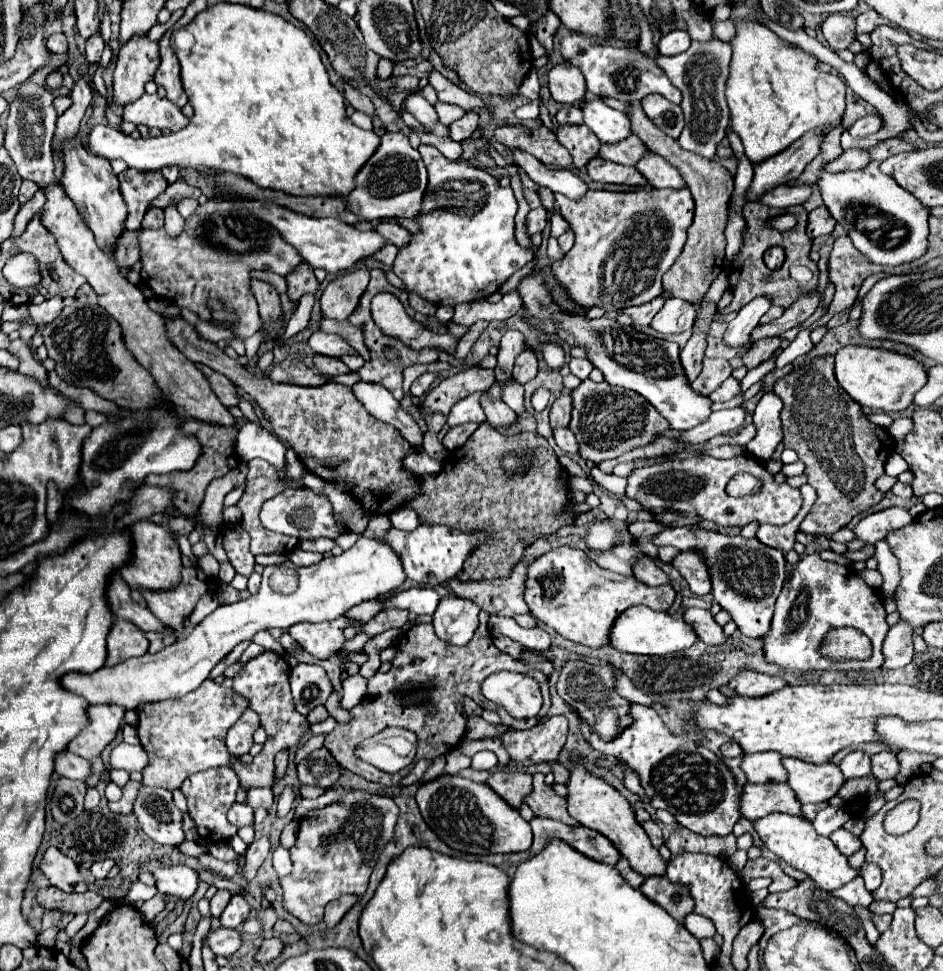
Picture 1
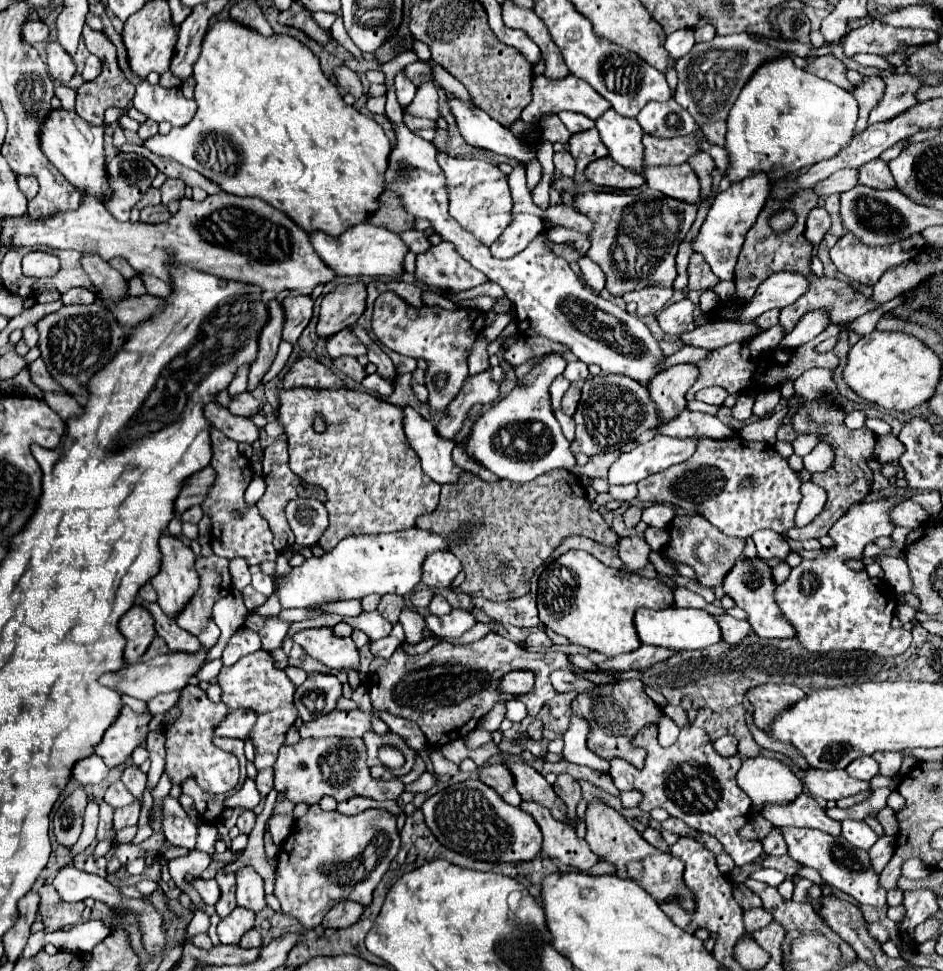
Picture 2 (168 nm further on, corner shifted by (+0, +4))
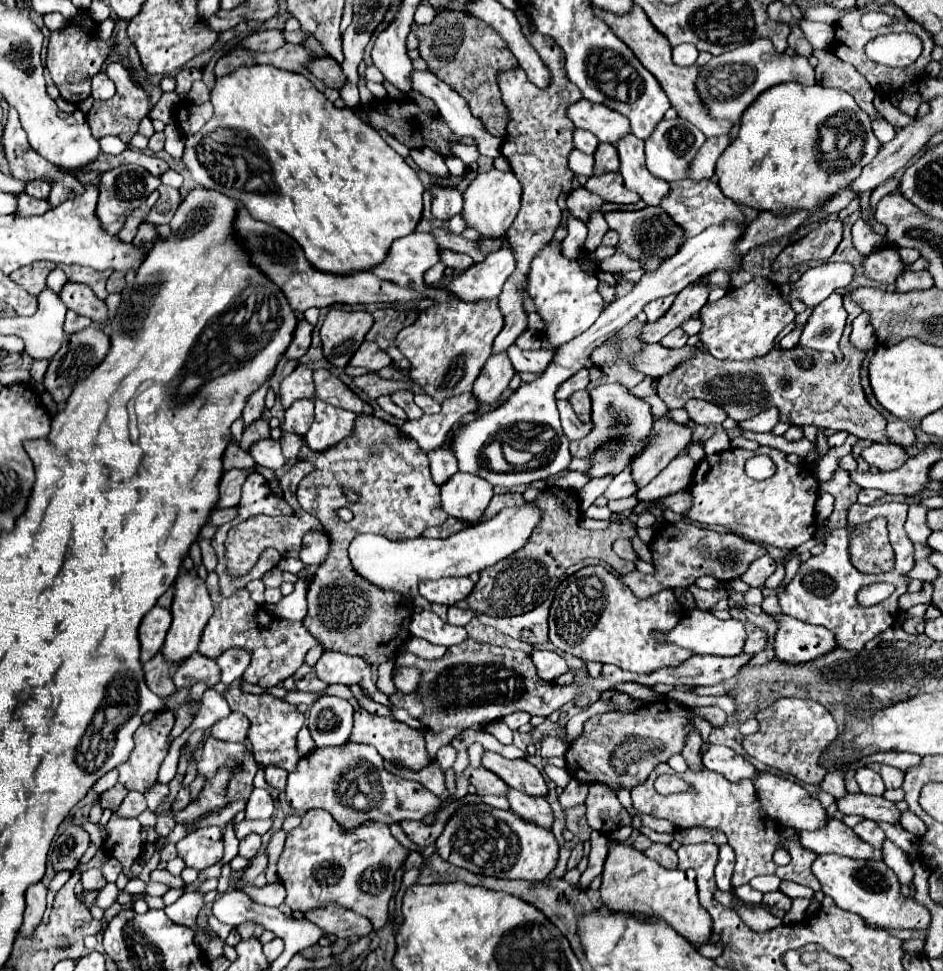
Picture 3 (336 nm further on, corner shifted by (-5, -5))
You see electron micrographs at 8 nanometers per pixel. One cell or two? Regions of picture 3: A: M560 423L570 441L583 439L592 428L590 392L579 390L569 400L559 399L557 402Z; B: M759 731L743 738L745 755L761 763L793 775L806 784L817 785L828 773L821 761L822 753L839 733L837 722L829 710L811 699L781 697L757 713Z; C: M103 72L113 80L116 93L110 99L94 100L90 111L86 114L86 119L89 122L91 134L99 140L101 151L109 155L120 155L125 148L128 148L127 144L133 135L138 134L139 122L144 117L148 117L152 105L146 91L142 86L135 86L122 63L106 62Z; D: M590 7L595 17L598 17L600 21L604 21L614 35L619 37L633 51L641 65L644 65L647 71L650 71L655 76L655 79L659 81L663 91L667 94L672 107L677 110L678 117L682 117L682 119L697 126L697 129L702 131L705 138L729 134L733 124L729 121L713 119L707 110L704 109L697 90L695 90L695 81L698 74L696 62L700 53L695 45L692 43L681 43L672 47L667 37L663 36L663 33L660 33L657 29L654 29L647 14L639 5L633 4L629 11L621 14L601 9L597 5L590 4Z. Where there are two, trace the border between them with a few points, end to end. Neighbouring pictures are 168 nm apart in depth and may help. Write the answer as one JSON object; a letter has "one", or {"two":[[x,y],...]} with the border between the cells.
{"A":{"two":[[568,400],[575,415],[583,422],[590,423]]},"B":"one","C":{"two":[[99,140],[105,134],[116,134],[126,145]]},"D":{"two":[[672,47],[671,59],[674,62],[680,66],[693,65],[695,67]]}}

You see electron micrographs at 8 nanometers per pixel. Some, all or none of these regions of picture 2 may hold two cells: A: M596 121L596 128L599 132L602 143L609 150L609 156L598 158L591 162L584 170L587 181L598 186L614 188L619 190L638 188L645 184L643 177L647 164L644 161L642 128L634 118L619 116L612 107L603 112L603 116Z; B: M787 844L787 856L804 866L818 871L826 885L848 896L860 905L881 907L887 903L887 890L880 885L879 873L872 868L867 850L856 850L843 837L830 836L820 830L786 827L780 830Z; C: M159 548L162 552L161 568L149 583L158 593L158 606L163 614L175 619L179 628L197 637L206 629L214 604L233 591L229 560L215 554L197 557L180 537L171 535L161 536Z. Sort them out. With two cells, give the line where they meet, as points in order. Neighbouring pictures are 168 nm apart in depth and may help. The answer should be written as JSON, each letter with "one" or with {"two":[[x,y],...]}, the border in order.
{"A":{"two":[[609,154],[622,166],[642,175]]},"B":"one","C":{"two":[[196,556],[194,566],[199,580],[198,589],[175,619]]}}

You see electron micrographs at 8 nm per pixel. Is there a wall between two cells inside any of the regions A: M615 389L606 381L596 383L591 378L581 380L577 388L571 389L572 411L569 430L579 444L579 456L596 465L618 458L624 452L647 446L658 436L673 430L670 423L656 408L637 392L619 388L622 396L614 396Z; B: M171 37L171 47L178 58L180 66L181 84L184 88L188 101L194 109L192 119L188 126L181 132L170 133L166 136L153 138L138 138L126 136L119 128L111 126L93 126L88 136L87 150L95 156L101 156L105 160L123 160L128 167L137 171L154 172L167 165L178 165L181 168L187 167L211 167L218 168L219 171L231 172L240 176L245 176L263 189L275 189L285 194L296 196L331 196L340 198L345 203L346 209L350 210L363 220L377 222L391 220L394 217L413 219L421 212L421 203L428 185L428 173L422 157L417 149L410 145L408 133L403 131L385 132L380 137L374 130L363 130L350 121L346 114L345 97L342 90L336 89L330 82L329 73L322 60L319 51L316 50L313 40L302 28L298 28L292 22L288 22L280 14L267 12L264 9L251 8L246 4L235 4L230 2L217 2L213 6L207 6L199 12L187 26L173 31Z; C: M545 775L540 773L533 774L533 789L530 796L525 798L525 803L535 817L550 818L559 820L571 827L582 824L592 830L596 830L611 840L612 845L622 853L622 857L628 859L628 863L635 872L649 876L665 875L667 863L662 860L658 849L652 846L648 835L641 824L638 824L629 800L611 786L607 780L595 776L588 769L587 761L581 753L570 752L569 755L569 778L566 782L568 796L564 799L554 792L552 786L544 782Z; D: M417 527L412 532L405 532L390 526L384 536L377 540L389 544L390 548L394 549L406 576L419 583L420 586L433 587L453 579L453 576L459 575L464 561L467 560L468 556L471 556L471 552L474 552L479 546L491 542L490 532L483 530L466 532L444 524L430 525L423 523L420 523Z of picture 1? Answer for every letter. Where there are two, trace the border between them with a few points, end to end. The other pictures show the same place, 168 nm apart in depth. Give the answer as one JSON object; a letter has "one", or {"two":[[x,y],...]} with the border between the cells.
{"A":"one","B":{"two":[[379,137],[375,150],[354,176],[353,187],[340,198]]},"C":{"two":[[565,799],[567,811],[578,823]]},"D":"one"}

